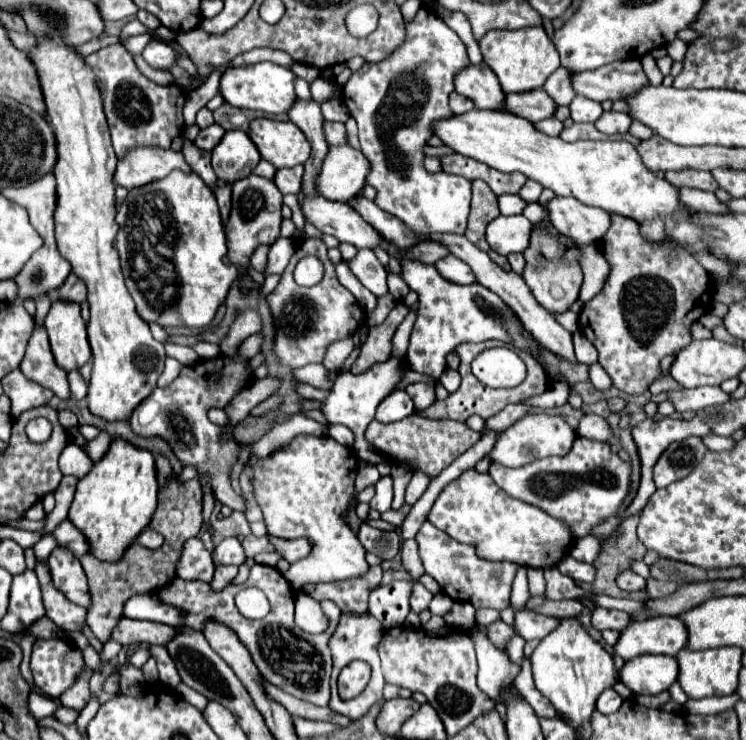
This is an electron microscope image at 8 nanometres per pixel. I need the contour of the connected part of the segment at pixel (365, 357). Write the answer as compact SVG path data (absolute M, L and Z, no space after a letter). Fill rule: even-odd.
M398 303L390 315L386 317L384 323L376 325L376 327L370 327L368 331L368 337L366 341L362 343L362 349L360 349L360 357L354 361L352 365L352 373L358 375L358 373L364 373L368 371L372 365L376 363L384 363L390 359L390 347L392 347L392 335L396 331L396 327L404 321L404 317L408 315L408 307Z

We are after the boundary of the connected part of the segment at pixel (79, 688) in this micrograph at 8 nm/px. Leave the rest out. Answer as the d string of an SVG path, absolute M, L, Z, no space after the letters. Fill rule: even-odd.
M84 669L84 673L78 677L78 681L60 697L60 703L64 707L82 711L86 707L86 703L90 701L90 691L88 691L88 679L92 677L92 671Z

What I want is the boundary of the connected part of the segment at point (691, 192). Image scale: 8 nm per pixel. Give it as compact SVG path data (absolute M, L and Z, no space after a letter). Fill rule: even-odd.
M678 189L680 193L680 201L694 207L694 209L700 209L700 211L710 211L710 213L730 213L718 199L714 193L708 193L708 191L700 191L700 189Z

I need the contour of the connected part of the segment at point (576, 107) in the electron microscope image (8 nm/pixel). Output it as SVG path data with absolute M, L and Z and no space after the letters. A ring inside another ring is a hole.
M574 97L572 103L568 105L570 109L570 117L572 121L588 121L588 123L594 123L600 115L602 115L602 107L598 101L592 101L592 99L584 99L584 97Z

